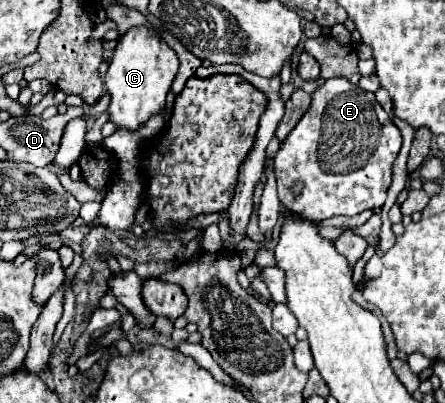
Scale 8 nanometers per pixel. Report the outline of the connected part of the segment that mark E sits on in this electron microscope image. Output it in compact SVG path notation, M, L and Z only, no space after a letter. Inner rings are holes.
M332 77L314 91L308 113L274 155L280 203L284 209L312 221L334 215L352 217L366 209L380 209L392 183L392 165L400 145L400 131L374 93L352 85L346 77ZM296 181L304 183L300 197L290 193Z

